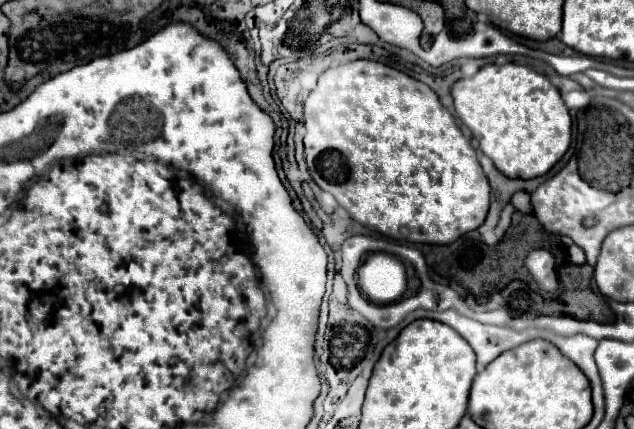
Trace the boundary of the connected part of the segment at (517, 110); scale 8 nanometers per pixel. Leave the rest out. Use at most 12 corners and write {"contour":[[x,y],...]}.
{"contour":[[528,66],[452,86],[458,118],[508,178],[566,154],[570,114]]}

